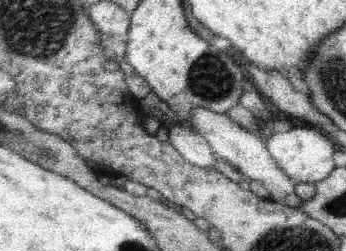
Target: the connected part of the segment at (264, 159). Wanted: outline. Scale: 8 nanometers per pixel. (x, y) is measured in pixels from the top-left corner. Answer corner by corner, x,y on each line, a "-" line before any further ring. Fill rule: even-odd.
201,106
195,108
195,112
190,118
190,124
195,131
201,133
201,136
210,142
211,148
218,154
219,158
227,160
247,177
261,181
279,203
298,208
299,205
307,202
296,192
298,182
279,166
263,137
245,129
228,114
211,112
211,110
201,108

